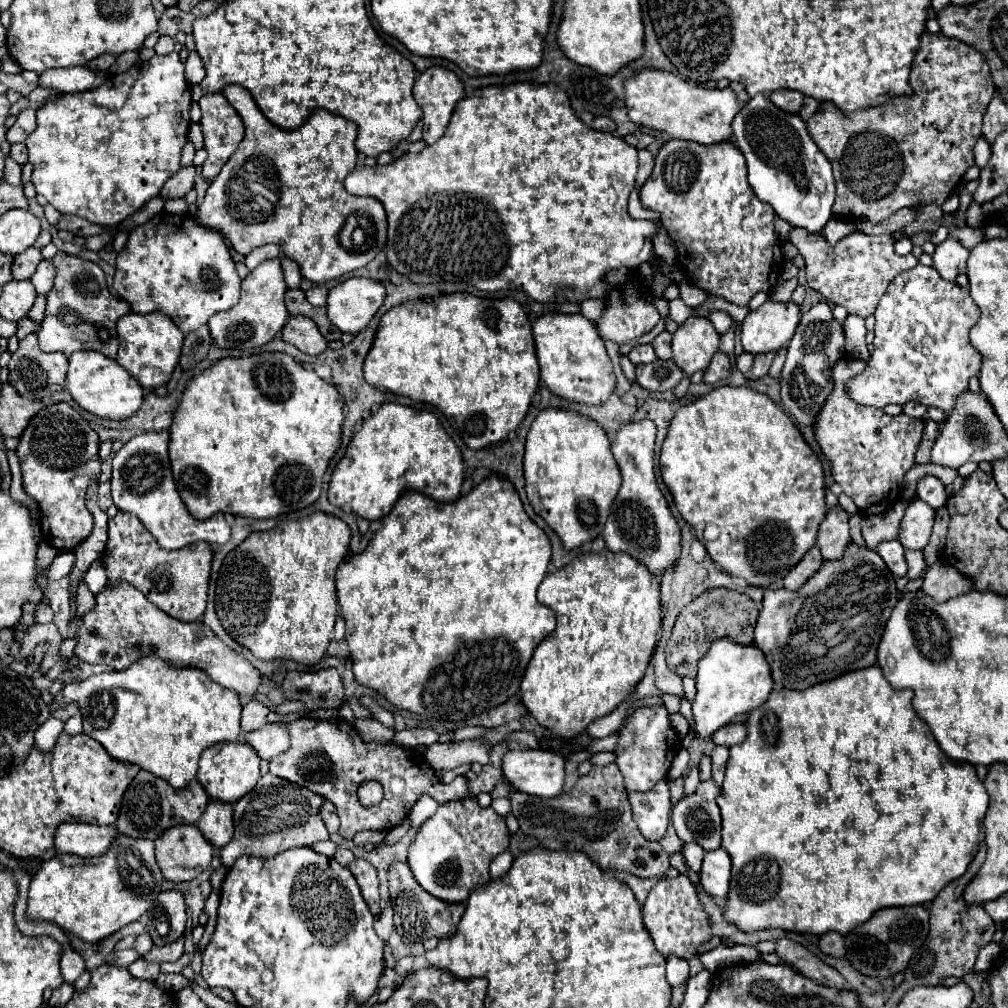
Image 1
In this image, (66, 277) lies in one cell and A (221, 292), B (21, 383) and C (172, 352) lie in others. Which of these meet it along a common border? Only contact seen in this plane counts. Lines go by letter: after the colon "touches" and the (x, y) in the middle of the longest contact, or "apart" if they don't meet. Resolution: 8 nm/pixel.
A: touches (126, 301)
B: touches (48, 352)
C: touches (117, 332)

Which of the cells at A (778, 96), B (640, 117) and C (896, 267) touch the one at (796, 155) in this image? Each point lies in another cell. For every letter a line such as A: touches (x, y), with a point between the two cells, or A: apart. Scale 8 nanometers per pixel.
A: touches (780, 108)
B: touches (733, 120)
C: touches (807, 229)

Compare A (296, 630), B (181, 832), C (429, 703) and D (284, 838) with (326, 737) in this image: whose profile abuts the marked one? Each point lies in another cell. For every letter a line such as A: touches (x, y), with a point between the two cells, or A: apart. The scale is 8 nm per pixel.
A: apart
B: apart
C: apart
D: touches (297, 784)

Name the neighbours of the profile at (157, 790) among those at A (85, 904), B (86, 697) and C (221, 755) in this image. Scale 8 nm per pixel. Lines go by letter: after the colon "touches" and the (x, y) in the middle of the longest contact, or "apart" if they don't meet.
A: touches (135, 837)
B: touches (166, 780)
C: touches (203, 788)

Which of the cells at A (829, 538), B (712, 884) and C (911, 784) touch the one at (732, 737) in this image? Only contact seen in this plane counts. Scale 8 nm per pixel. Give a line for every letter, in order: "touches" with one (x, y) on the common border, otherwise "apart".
A: apart
B: apart
C: touches (743, 739)

